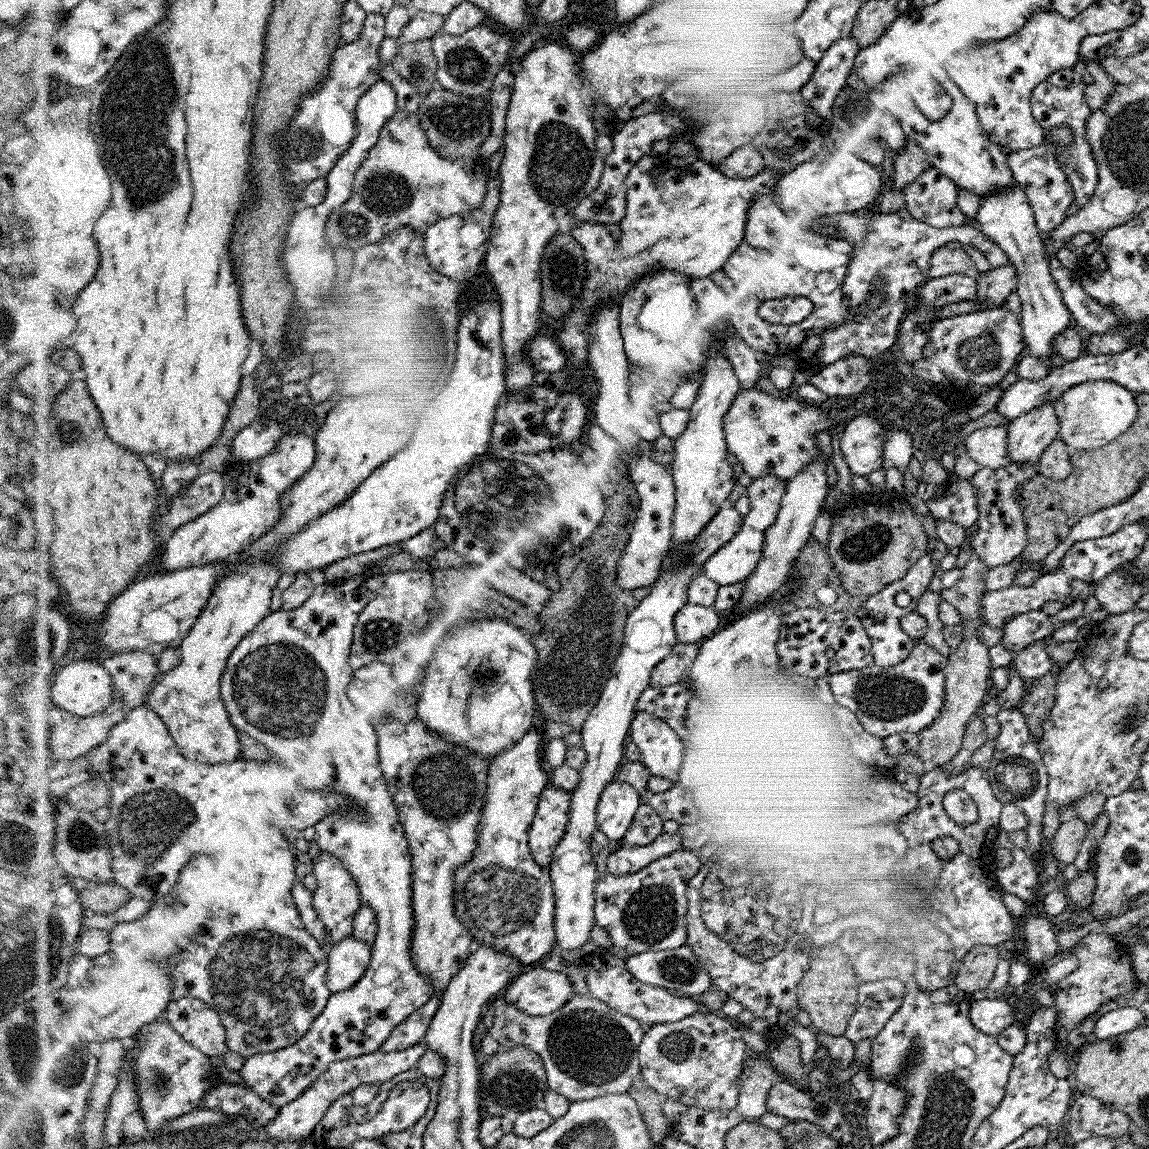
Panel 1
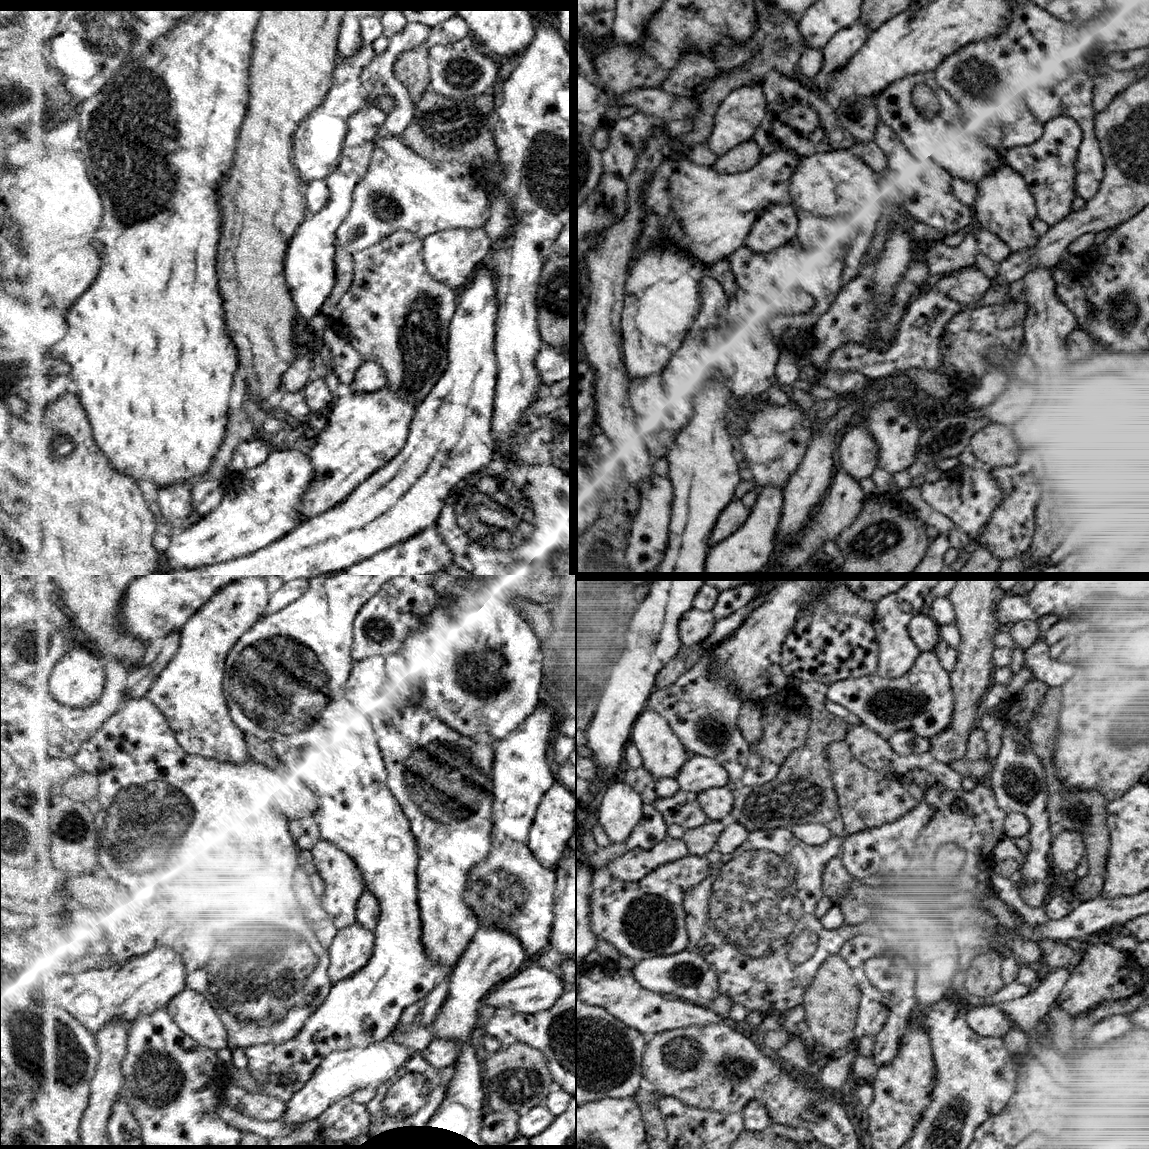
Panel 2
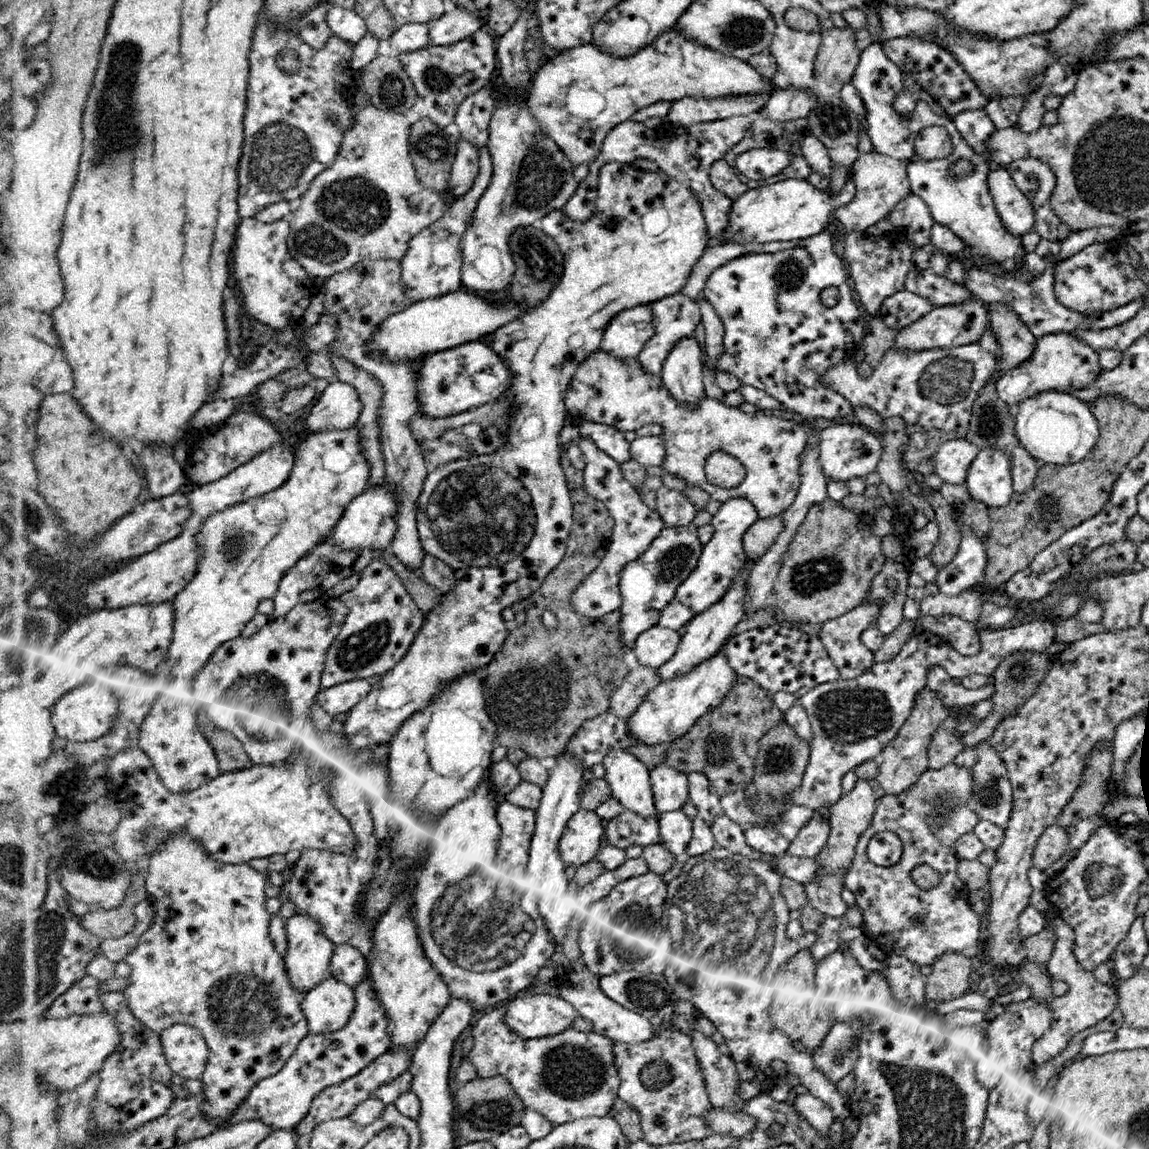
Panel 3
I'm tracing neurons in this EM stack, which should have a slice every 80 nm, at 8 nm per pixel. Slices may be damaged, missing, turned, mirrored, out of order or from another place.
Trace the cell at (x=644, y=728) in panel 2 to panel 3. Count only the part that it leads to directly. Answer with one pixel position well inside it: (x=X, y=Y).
(x=631, y=784)

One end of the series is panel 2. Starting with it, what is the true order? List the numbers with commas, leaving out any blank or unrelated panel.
2, 1, 3

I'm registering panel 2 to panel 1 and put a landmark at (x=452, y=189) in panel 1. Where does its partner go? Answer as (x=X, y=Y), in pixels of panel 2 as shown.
(x=446, y=199)

